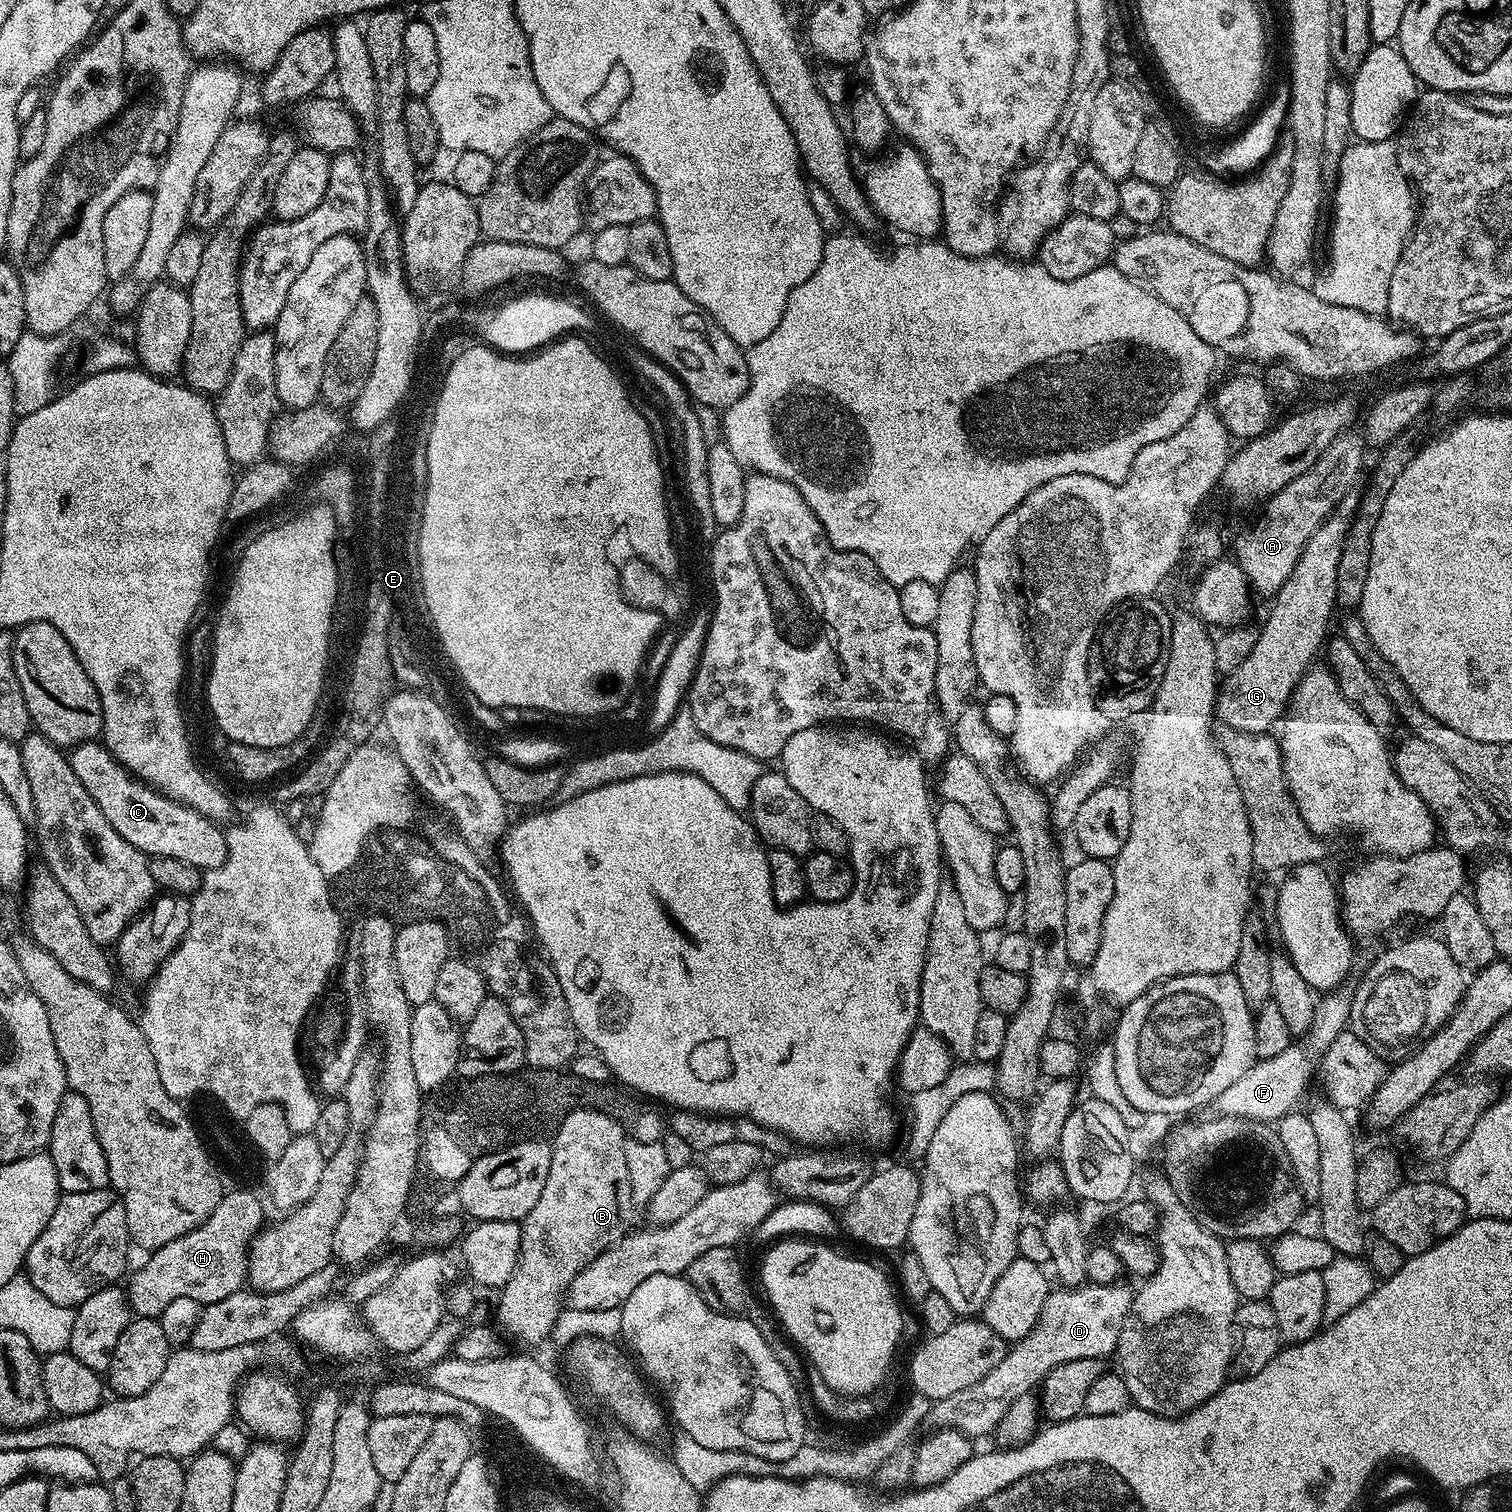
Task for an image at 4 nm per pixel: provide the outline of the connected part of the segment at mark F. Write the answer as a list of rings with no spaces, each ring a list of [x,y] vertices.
[[[1289,1046],[1282,1050],[1282,1054],[1274,1054],[1274,1058],[1256,1060],[1238,1078],[1238,1082],[1226,1086],[1222,1094],[1214,1102],[1214,1108],[1221,1116],[1241,1116],[1247,1120],[1262,1120],[1265,1122],[1279,1122],[1290,1111],[1297,1107],[1296,1104],[1304,1096],[1308,1079],[1314,1076],[1314,1056],[1304,1048]]]

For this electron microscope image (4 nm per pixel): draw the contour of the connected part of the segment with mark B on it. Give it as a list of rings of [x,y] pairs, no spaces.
[[[580,1108],[569,1114],[551,1137],[550,1174],[546,1174],[546,1186],[542,1186],[538,1202],[534,1202],[530,1214],[526,1214],[520,1224],[520,1257],[514,1274],[499,1289],[500,1301],[496,1304],[499,1331],[505,1337],[508,1335],[514,1343],[525,1344],[528,1347],[525,1349],[532,1350],[535,1344],[551,1337],[572,1280],[607,1248],[619,1245],[633,1227],[634,1205],[630,1170],[626,1170],[625,1139],[624,1127],[620,1123],[589,1108]]]

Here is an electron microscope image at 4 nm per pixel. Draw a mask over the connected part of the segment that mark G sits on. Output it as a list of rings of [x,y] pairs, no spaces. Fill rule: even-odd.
[[[1355,491],[1344,495],[1342,502],[1338,502],[1322,526],[1310,534],[1294,570],[1290,570],[1290,578],[1286,578],[1286,582],[1271,597],[1272,609],[1264,620],[1264,629],[1259,629],[1254,650],[1250,650],[1246,662],[1242,662],[1238,670],[1223,677],[1216,693],[1215,719],[1219,723],[1221,720],[1224,728],[1250,734],[1268,734],[1277,727],[1297,681],[1325,643],[1324,631],[1328,628],[1332,611],[1337,611],[1338,558],[1359,505],[1360,496]]]

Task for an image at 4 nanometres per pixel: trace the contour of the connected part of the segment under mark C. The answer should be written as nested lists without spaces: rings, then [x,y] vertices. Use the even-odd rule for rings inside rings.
[[[100,742],[77,744],[67,753],[70,766],[94,798],[98,810],[106,814],[106,822],[145,856],[165,856],[201,870],[217,868],[226,862],[228,837],[217,821],[208,820],[198,810],[180,804],[157,792],[150,784],[136,779],[116,761]]]

